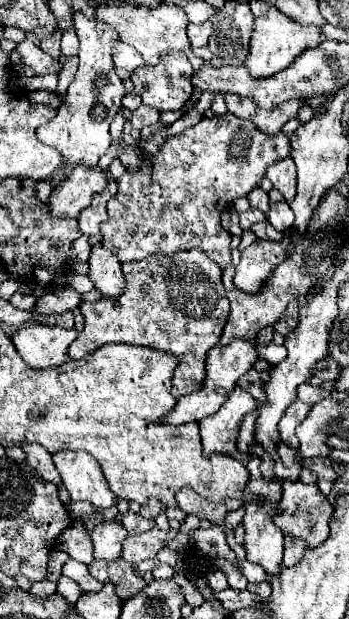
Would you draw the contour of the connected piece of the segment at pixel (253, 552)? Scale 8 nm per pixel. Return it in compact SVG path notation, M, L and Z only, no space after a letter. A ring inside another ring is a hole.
M252 459L248 465L250 469L250 481L246 485L246 489L252 493L252 495L258 495L262 501L260 503L246 503L246 513L244 513L244 527L246 527L246 559L262 565L266 569L266 573L270 575L278 575L278 571L282 569L280 563L282 563L282 553L284 553L284 535L282 531L278 529L278 525L274 523L272 517L278 515L278 503L280 503L280 497L282 497L282 487L280 487L280 479L272 479L272 481L264 481L260 477L260 473L254 473L254 469L260 469L260 463L258 459Z

